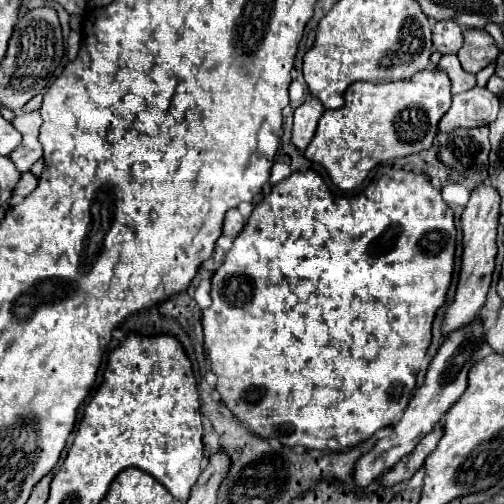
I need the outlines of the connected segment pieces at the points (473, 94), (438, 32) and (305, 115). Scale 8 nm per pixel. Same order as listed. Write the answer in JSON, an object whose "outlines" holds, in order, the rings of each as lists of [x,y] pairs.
{"outlines":[[[[470,88],[462,94],[452,96],[452,106],[440,120],[440,132],[450,132],[454,128],[474,128],[488,126],[496,120],[498,96],[488,88]]],[[[436,22],[432,28],[432,36],[436,48],[442,54],[456,54],[464,44],[462,28],[456,22]]],[[[308,96],[304,104],[294,110],[294,128],[292,128],[292,142],[300,152],[306,150],[310,140],[316,134],[318,120],[324,114],[324,106],[314,96]]]]}

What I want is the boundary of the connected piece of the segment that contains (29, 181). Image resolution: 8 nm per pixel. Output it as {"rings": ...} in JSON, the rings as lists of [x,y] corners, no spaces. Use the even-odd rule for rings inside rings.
{"rings":[[[26,172],[26,174],[22,174],[22,178],[20,178],[20,182],[16,184],[16,188],[14,188],[14,198],[24,198],[24,196],[28,196],[34,188],[36,188],[36,184],[38,184],[38,178],[32,174],[32,172]]]}

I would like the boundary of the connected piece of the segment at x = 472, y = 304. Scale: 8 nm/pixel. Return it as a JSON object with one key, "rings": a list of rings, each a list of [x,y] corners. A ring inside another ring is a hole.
{"rings":[[[478,184],[472,194],[470,200],[462,212],[462,230],[464,230],[464,238],[462,238],[462,272],[460,272],[460,280],[458,280],[458,288],[456,288],[456,296],[454,302],[448,306],[446,310],[446,318],[442,324],[444,336],[454,332],[456,328],[462,328],[464,324],[472,322],[472,318],[478,316],[478,310],[484,306],[486,302],[486,294],[488,288],[492,284],[492,274],[496,268],[496,254],[498,254],[498,246],[496,246],[496,236],[498,236],[498,220],[500,220],[500,192],[490,186],[490,184]]]}

